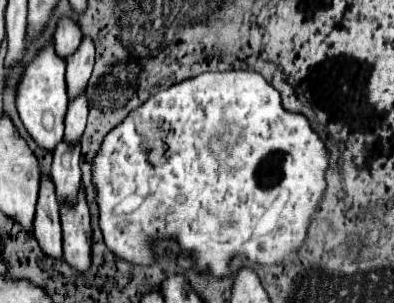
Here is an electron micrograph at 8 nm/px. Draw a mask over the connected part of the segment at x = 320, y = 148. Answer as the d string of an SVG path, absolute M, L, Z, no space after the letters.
M205 72L191 80L183 80L179 84L173 84L167 90L157 92L107 134L99 154L93 160L93 182L97 186L97 204L99 204L99 214L101 214L99 226L107 242L107 248L113 250L117 256L131 260L135 264L153 262L153 242L157 236L177 238L181 246L179 264L183 268L191 268L193 264L199 264L201 268L207 268L209 274L219 276L219 278L229 276L229 260L235 254L247 254L249 260L259 262L259 264L277 264L289 252L295 252L297 248L303 246L309 220L315 214L317 204L325 190L323 176L325 176L327 166L329 166L329 152L325 150L323 140L311 130L305 116L287 112L281 106L279 92L271 84L267 84L261 74L257 72Z

